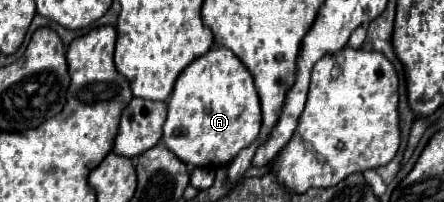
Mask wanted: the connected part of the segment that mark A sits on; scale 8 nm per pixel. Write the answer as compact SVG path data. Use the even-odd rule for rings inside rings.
M212 47L180 73L168 99L162 141L188 169L218 169L256 141L260 125L262 113L252 75L232 51L226 47Z

